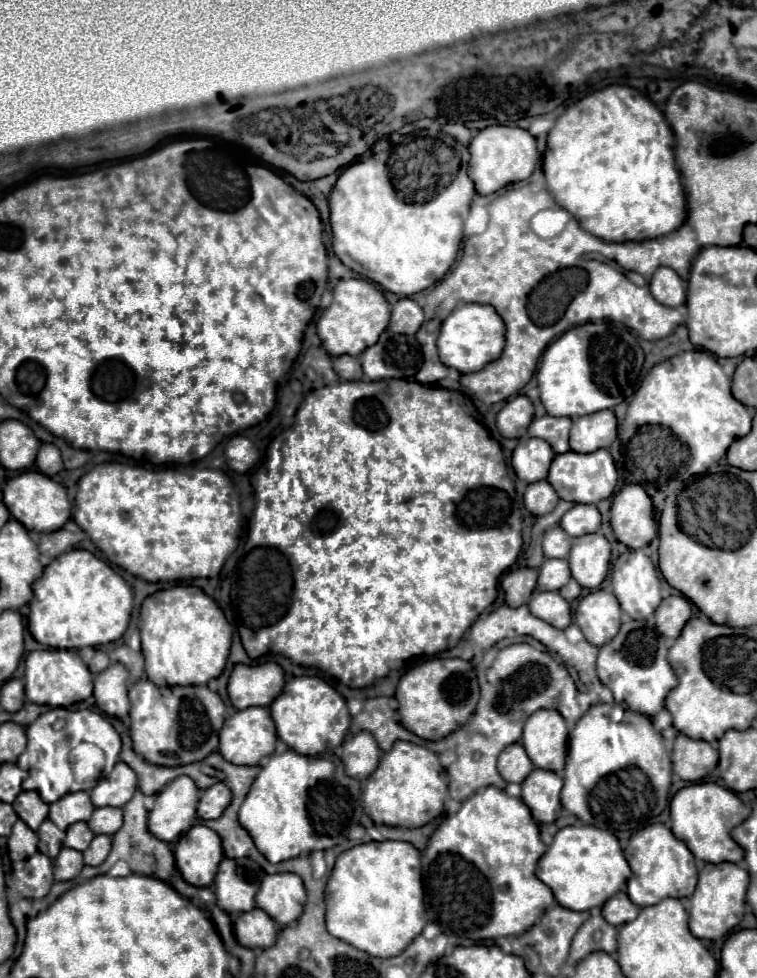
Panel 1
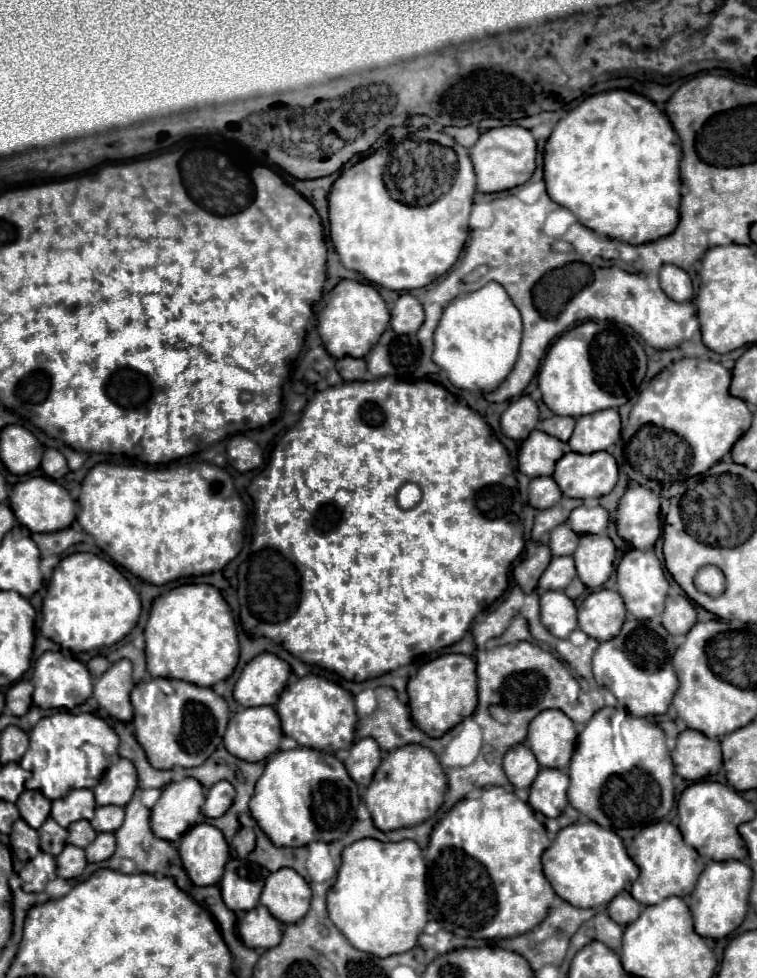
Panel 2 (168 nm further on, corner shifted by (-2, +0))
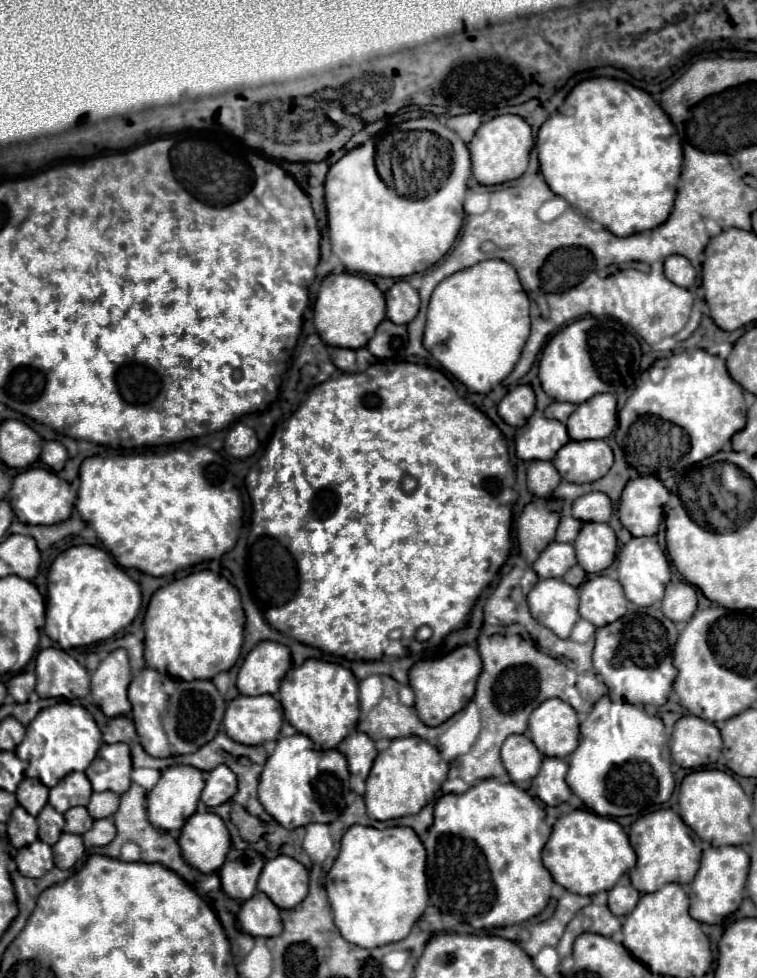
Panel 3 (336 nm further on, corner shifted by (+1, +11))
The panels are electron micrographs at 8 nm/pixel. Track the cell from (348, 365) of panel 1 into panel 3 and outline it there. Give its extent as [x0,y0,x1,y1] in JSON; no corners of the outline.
[329,347,357,372]

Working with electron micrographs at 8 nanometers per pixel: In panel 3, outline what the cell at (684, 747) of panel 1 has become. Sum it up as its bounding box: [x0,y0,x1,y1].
[671,716,723,770]

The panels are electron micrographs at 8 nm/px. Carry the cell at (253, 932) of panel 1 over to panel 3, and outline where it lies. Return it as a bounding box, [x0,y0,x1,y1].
[239,892,283,938]

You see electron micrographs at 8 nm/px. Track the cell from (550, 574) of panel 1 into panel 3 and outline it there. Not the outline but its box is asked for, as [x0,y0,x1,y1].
[533,542,577,578]

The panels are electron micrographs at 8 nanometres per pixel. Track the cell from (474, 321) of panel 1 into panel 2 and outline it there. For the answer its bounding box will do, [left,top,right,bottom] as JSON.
[432,283,522,391]

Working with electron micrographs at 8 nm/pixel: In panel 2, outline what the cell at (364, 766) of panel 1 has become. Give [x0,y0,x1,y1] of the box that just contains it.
[344,737,382,787]

